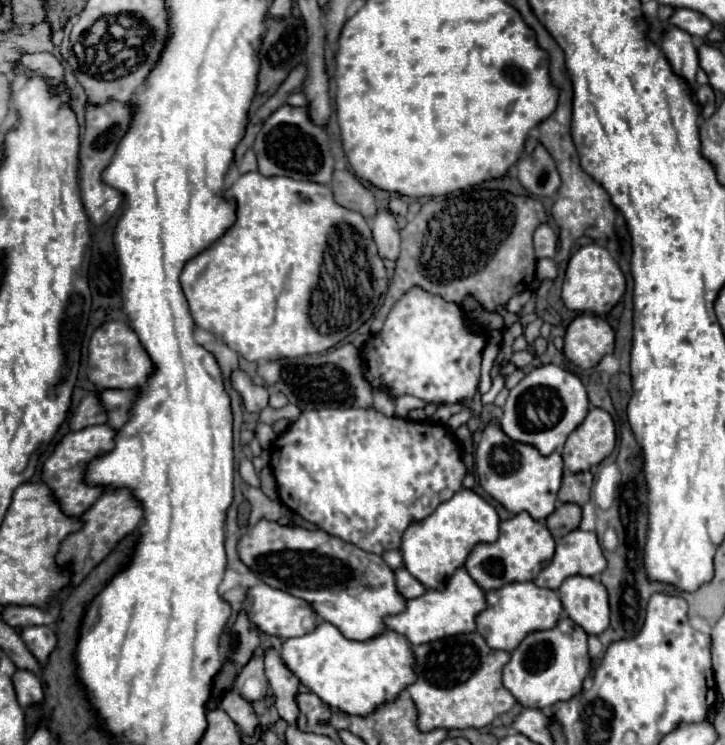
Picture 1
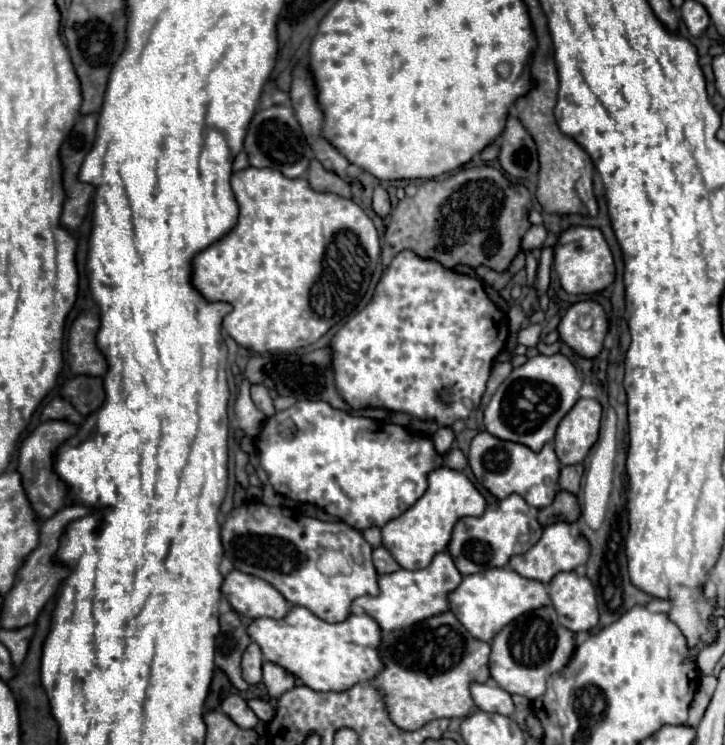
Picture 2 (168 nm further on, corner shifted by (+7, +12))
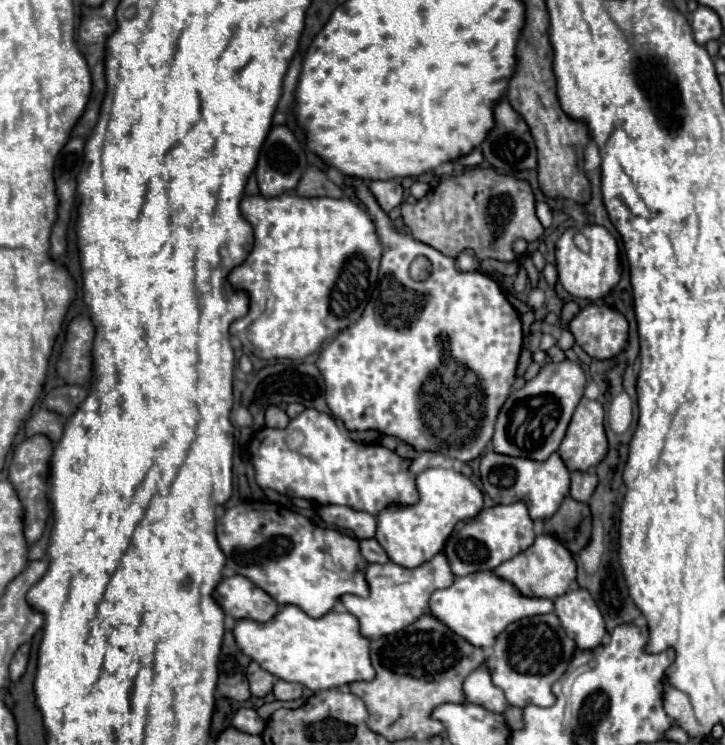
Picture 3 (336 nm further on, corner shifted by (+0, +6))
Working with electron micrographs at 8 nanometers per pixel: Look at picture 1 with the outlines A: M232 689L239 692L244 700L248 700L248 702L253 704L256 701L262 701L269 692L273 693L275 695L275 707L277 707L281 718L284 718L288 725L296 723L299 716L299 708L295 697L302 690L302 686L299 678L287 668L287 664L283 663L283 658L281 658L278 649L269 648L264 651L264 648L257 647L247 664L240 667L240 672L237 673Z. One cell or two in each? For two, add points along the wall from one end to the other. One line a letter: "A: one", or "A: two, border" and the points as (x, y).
A: two, border (264, 651), (263, 671), (270, 691)

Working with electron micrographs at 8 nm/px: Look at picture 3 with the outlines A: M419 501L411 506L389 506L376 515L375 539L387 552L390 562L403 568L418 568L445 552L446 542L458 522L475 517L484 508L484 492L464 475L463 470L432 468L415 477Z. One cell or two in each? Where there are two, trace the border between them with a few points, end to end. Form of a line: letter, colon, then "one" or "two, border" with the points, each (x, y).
A: one

